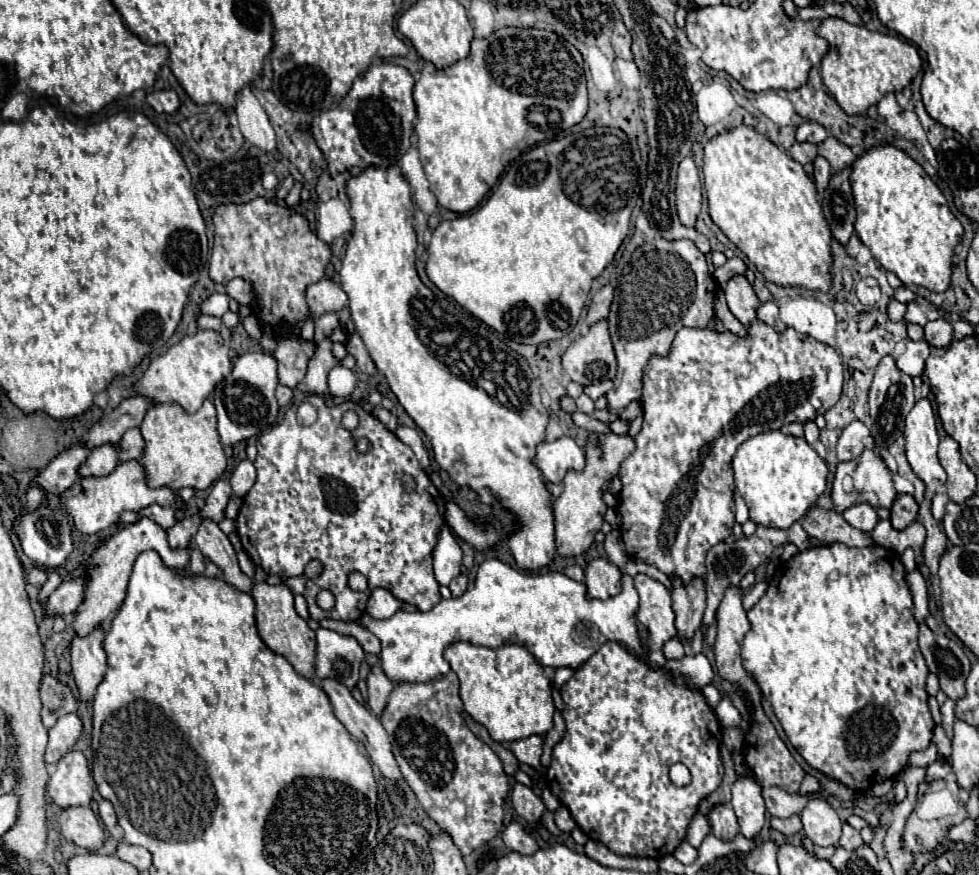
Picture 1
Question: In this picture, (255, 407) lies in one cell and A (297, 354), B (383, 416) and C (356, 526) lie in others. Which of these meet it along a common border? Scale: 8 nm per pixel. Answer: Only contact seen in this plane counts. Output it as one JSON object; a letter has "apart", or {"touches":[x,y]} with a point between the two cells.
{"A":{"touches":[276,367]},"B":"apart","C":{"touches":[271,427]}}

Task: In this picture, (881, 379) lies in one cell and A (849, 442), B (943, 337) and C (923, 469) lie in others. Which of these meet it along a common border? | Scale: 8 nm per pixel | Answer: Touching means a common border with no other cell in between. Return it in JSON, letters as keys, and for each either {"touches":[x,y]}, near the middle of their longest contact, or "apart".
{"A":{"touches":[868,428]},"B":"apart","C":{"touches":[905,417]}}

